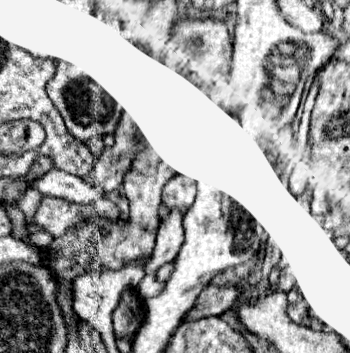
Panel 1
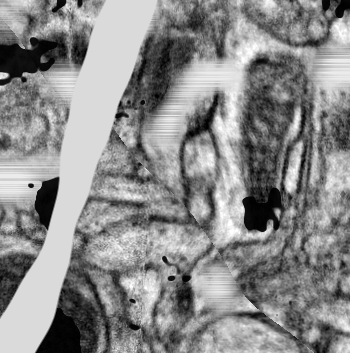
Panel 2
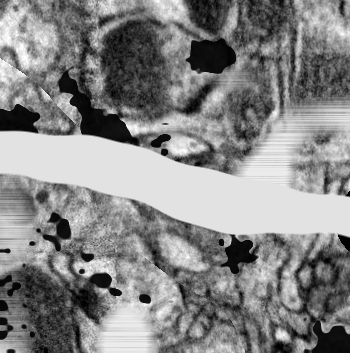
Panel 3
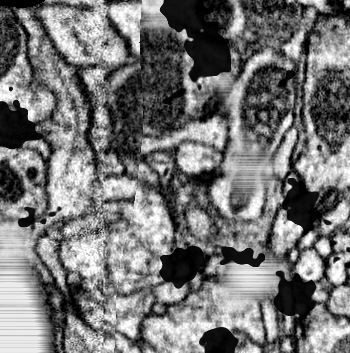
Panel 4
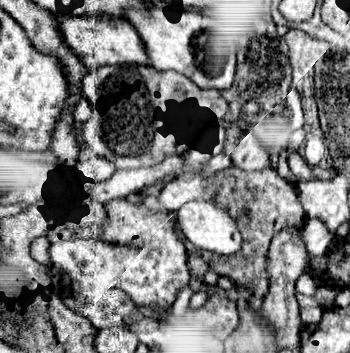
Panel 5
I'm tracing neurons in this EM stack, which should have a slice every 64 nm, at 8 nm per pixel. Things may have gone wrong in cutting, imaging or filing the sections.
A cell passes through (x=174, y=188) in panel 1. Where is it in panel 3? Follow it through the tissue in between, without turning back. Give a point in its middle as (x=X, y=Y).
(x=181, y=146)

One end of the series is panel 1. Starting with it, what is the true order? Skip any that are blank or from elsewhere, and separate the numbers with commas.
1, 2, 4, 3, 5

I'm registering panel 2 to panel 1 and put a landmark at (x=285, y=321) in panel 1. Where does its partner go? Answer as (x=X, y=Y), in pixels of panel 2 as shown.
(x=314, y=291)

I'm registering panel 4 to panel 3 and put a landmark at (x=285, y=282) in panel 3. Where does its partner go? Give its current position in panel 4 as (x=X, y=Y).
(x=304, y=253)

